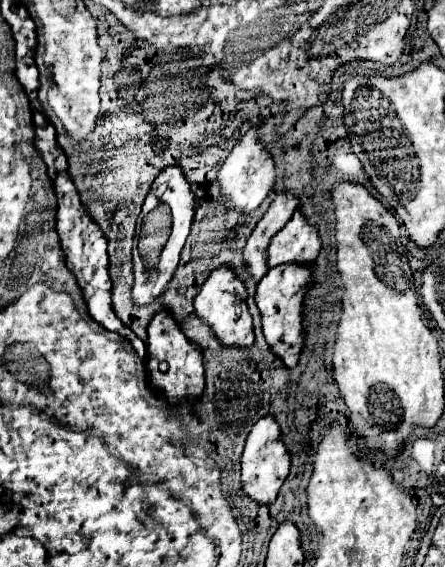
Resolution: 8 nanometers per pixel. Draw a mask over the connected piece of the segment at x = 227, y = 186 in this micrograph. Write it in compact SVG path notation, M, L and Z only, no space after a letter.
M255 125L253 129L249 129L249 133L243 135L243 139L233 147L231 155L227 157L225 165L217 175L225 203L241 213L251 213L253 209L257 209L273 189L275 179L277 179L275 161L269 155L269 149L259 139L259 125Z

